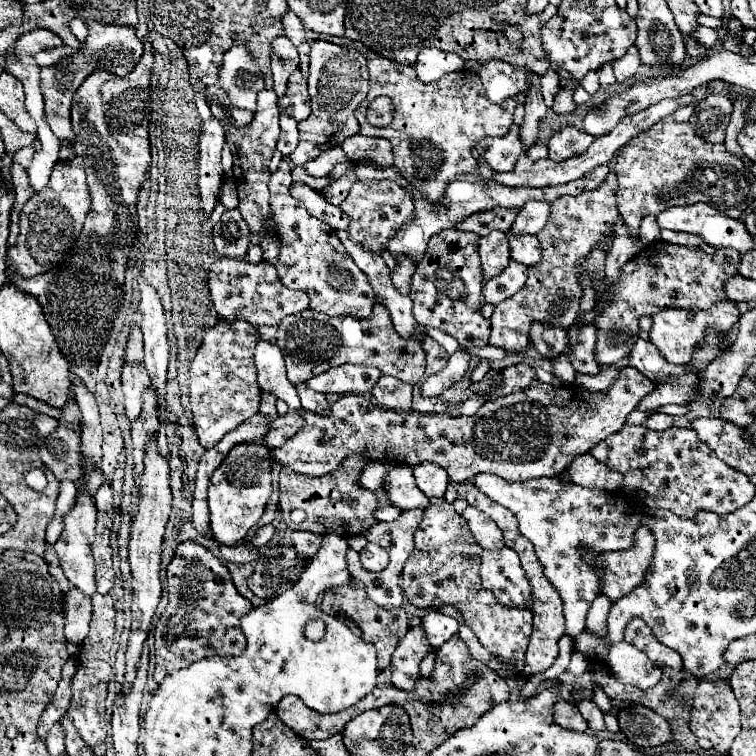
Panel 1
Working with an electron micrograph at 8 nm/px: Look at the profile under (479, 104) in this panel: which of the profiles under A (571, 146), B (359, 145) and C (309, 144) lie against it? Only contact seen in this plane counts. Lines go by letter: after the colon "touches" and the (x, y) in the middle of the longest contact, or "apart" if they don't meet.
A: apart
B: touches (384, 138)
C: touches (360, 103)

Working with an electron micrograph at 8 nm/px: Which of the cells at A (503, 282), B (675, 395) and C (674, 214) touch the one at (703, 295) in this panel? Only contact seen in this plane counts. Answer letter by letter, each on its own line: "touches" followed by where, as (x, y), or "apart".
A: apart
B: touches (631, 348)
C: touches (730, 248)

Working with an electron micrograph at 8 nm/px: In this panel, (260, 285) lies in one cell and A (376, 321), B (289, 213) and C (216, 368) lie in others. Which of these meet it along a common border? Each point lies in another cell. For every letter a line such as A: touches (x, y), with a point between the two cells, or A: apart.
A: touches (269, 325)
B: touches (292, 288)
C: touches (240, 318)

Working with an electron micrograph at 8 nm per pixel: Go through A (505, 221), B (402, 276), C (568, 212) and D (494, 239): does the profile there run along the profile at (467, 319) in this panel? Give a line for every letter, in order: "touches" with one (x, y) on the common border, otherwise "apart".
A: touches (467, 231)
B: touches (410, 278)
C: touches (490, 332)
D: touches (480, 259)

